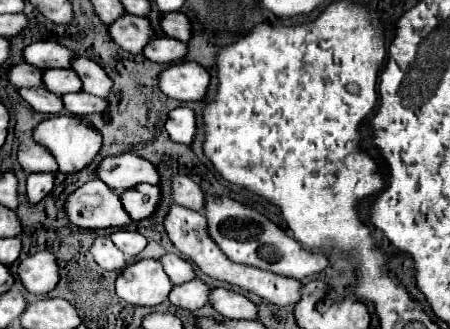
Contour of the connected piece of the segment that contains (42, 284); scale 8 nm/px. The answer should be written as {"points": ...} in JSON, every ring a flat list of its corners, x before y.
{"points":[[39,250,27,256,25,260,21,260,17,268,17,276,29,294,45,296,59,282,59,268,55,254,51,250]]}

